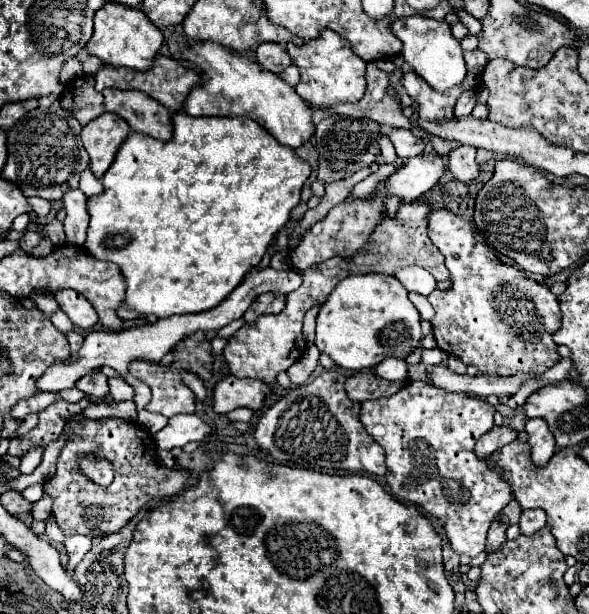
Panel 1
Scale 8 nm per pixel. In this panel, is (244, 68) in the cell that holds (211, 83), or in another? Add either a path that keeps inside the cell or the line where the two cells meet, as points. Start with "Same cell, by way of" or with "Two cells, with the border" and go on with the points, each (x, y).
Same cell, by way of (217, 82), (232, 87), (251, 77)

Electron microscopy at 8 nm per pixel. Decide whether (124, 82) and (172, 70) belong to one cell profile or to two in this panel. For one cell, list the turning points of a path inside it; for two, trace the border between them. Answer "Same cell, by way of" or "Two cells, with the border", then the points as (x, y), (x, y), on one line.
Same cell, by way of (137, 81)

